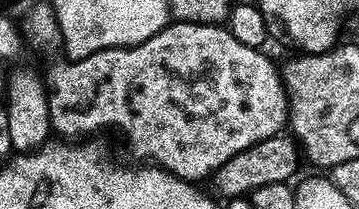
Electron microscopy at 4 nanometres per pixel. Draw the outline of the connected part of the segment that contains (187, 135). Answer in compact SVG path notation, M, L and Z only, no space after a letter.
M175 21L169 23L157 35L145 39L145 43L131 45L127 49L102 49L97 51L93 63L72 63L70 60L55 61L47 69L45 86L49 105L49 119L51 120L51 132L63 139L91 139L102 129L119 129L121 136L127 140L127 149L133 156L139 157L140 162L150 163L161 169L168 169L173 175L177 175L182 181L192 183L202 182L202 177L210 178L228 163L233 155L245 151L255 143L277 136L284 132L287 125L287 93L283 90L283 74L280 66L274 65L269 58L263 54L262 48L254 49L245 47L245 43L233 39L231 30L219 23L204 23L202 21Z

